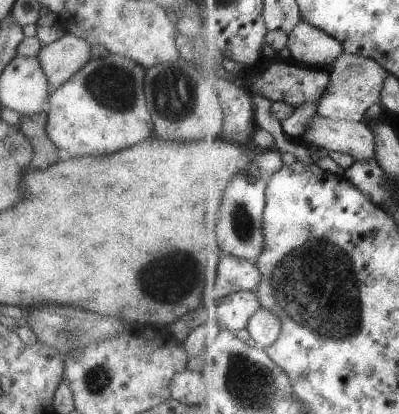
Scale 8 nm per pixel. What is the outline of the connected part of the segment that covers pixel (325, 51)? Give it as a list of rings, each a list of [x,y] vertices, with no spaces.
[[[303,19],[290,31],[288,46],[296,63],[319,69],[331,69],[345,53],[338,39]]]

